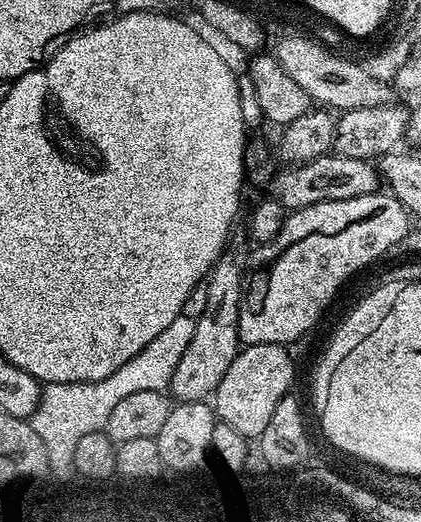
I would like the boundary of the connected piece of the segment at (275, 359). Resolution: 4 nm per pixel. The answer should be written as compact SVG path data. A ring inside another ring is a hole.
M247 344L239 351L212 393L212 407L221 423L232 426L241 436L261 438L264 426L272 419L272 410L291 391L294 360L286 352L281 344Z

